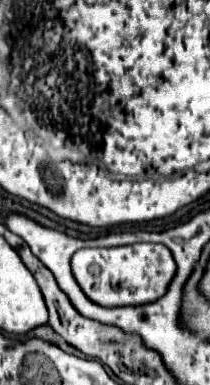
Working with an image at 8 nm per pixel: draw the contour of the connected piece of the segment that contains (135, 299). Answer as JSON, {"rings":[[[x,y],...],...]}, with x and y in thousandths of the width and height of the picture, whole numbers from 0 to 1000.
{"rings":[[[633,634],[576,644],[405,644],[376,649],[338,675],[343,709],[405,769],[500,800],[719,790],[786,769],[843,686],[805,644],[767,634]]]}

